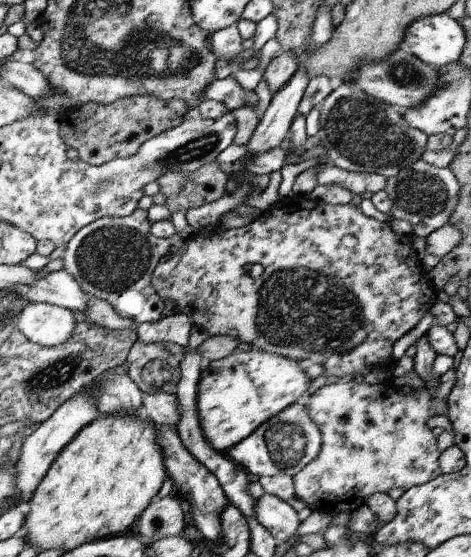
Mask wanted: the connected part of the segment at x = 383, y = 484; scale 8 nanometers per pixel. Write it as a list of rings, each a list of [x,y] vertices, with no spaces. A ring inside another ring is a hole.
[[[451,369],[440,377],[439,387],[433,391],[423,387],[411,393],[387,380],[369,384],[365,381],[356,383],[353,379],[341,379],[311,392],[306,407],[309,417],[321,431],[321,451],[293,477],[297,498],[313,512],[337,516],[340,513],[355,512],[375,493],[387,493],[395,488],[407,491],[439,478],[442,475],[439,466],[440,451],[435,435],[426,421],[435,415],[446,415],[447,399],[455,381],[455,370]]]

